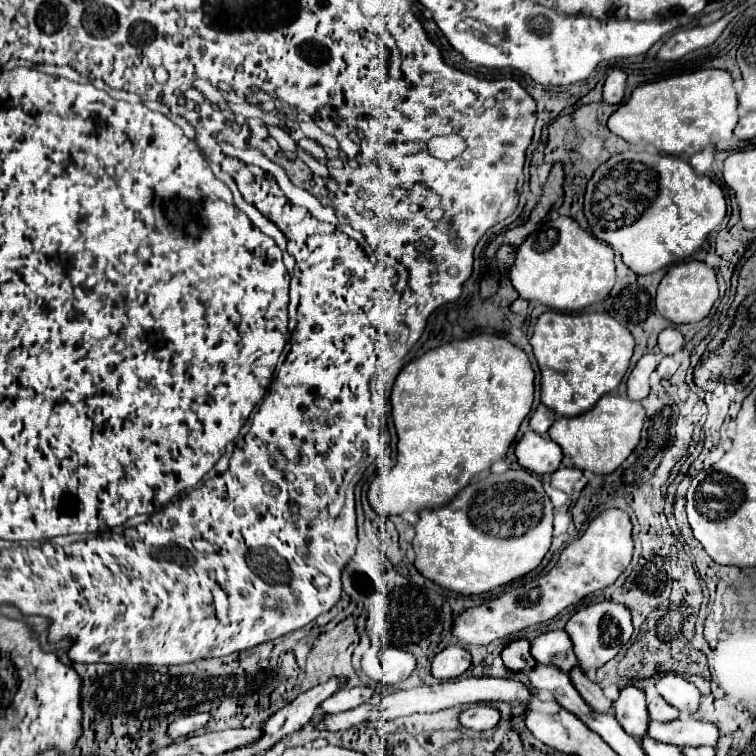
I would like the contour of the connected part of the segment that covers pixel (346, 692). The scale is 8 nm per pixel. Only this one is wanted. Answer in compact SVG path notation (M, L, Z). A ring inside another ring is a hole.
M341 687L339 691L335 691L331 697L327 697L323 703L321 703L321 709L323 713L341 713L341 711L349 711L349 709L355 709L357 705L365 703L367 699L371 699L373 695L373 689L369 687Z

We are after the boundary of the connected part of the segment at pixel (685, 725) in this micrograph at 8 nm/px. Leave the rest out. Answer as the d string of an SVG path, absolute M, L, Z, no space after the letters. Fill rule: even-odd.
M675 719L669 723L659 723L659 721L649 721L647 729L649 737L661 743L671 743L671 745L715 745L719 731L711 723L695 721L695 719Z

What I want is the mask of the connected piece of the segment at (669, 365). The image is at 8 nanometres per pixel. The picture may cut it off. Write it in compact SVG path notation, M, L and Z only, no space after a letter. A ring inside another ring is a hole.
M663 357L661 363L659 363L659 367L657 367L657 375L661 379L671 379L673 373L677 371L677 367L679 367L679 363L675 361L675 357Z

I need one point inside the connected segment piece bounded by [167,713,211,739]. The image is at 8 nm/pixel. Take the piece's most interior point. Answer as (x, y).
(185, 725)

